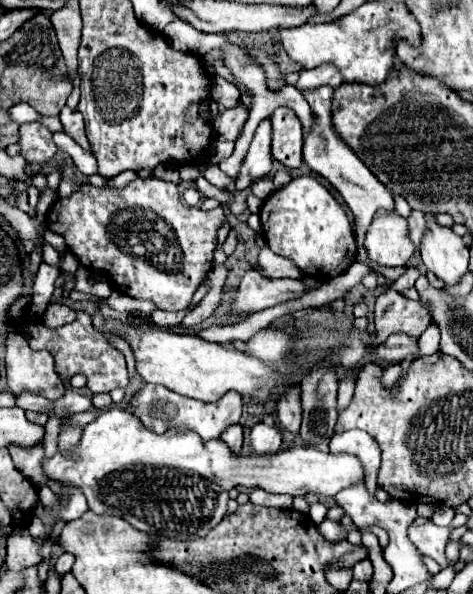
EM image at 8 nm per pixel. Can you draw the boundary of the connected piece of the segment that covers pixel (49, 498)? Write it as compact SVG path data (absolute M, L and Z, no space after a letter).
M47 484L41 486L38 495L43 506L52 508L52 506L56 506L58 503L57 496L51 491Z

